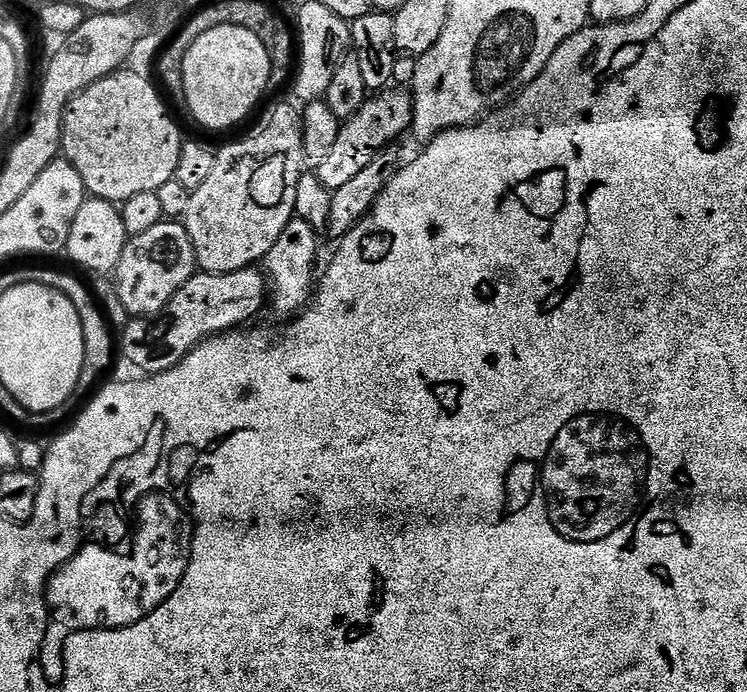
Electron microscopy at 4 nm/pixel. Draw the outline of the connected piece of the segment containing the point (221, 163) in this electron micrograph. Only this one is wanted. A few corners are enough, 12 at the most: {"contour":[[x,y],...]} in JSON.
{"contour":[[302,116],[216,152],[182,223],[206,272],[253,267],[294,219]]}

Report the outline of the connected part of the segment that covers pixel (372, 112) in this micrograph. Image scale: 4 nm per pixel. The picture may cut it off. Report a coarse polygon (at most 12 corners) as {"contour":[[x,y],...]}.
{"contour":[[381,91],[315,165],[329,190],[409,131],[412,97]]}

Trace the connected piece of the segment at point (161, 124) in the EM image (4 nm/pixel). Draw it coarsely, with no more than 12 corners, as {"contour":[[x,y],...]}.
{"contour":[[117,70],[73,96],[63,159],[97,200],[176,175],[180,128]]}

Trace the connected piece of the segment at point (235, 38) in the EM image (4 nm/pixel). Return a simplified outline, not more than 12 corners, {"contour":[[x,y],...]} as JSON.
{"contour":[[219,24],[178,75],[202,127],[251,114],[274,73],[258,34]]}

